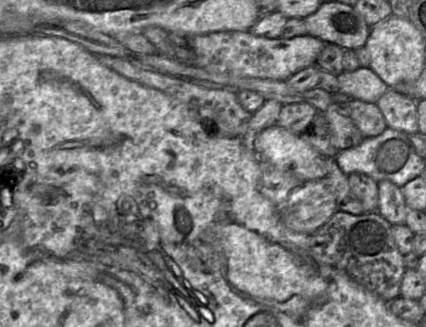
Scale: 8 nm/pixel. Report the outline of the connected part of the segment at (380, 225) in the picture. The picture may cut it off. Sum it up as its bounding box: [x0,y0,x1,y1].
[310,211,406,302]

